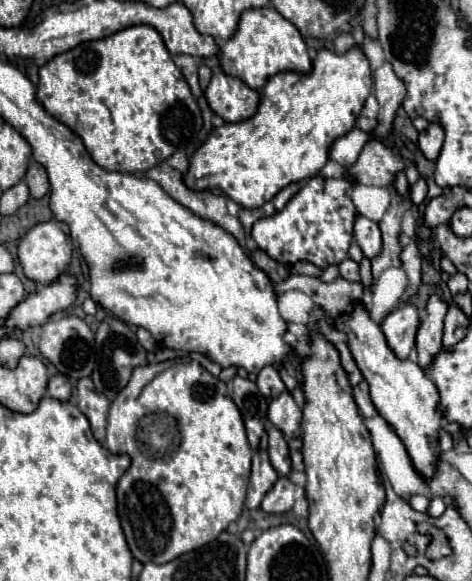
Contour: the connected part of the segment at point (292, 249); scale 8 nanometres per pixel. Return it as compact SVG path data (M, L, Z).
M343 174L339 178L325 178L325 176L313 176L303 188L289 200L289 204L283 208L283 212L277 212L271 218L261 218L253 224L251 240L255 242L255 250L265 252L269 258L273 258L279 264L297 264L301 260L311 262L319 268L327 268L329 264L341 264L341 260L347 258L349 244L353 240L353 222L357 216L355 204L351 200L351 192L357 186L355 178L351 174Z

